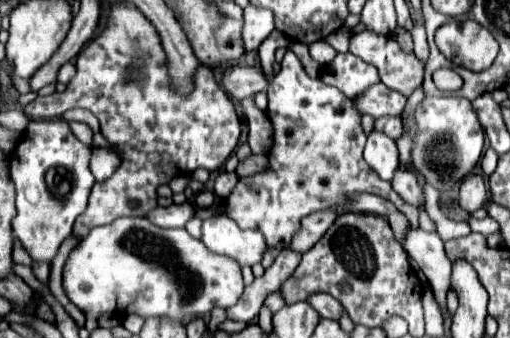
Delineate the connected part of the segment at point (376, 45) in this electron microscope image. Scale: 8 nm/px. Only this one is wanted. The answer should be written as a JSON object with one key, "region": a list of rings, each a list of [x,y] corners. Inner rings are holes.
{"region":[[[371,31],[357,33],[351,37],[349,53],[375,65],[381,83],[405,97],[423,83],[423,63],[415,55],[405,55],[391,35],[383,39],[383,35],[371,35]]]}

